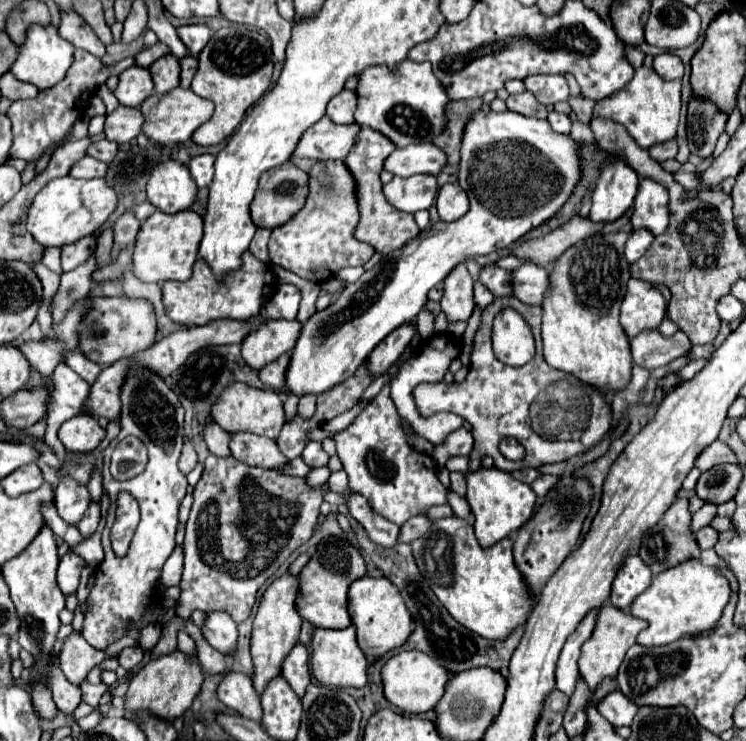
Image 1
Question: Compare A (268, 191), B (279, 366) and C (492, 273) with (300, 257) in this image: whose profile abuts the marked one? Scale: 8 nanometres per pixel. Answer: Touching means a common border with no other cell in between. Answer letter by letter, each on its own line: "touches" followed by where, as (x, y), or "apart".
A: touches (300, 208)
B: apart
C: apart

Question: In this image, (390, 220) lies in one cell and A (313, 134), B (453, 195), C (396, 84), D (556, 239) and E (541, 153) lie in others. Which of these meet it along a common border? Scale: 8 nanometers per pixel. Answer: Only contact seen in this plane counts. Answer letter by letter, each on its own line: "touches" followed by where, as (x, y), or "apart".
A: touches (354, 144)
B: apart
C: touches (381, 134)
D: apart
E: touches (403, 245)

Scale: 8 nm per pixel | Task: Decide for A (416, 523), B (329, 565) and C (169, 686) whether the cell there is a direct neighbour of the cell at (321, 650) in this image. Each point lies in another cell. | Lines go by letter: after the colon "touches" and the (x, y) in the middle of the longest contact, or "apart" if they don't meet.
A: apart
B: touches (333, 628)
C: apart

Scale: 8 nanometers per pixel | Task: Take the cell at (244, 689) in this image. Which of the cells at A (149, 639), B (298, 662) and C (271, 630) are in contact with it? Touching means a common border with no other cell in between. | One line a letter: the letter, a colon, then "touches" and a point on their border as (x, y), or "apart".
A: apart
B: apart
C: touches (253, 687)

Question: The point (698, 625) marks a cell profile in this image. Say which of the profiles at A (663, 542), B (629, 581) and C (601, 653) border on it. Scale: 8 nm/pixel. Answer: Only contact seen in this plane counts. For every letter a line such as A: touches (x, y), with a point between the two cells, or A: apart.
A: touches (676, 564)
B: touches (639, 593)
C: touches (639, 618)

